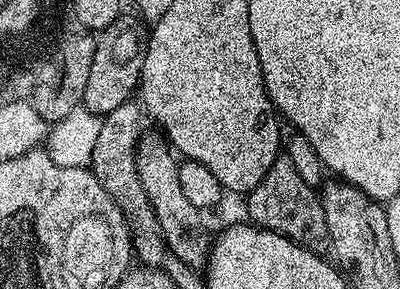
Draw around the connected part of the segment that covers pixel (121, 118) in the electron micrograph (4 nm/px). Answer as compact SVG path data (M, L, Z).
M129 100L114 108L114 112L103 115L90 169L102 184L102 188L106 188L106 192L118 203L120 211L128 220L135 261L144 268L160 268L163 267L168 254L168 246L164 243L156 214L146 200L140 173L136 170L136 147L140 144L142 133L140 114L142 118L141 107L135 101Z

